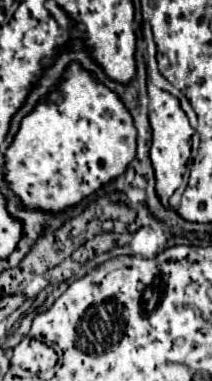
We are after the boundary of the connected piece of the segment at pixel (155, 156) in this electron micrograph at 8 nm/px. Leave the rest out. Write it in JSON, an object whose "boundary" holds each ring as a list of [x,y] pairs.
{"boundary":[[[147,86],[149,90],[149,120],[153,128],[153,146],[151,146],[151,160],[155,166],[155,178],[157,178],[157,194],[167,204],[169,198],[175,194],[175,190],[183,182],[183,174],[189,164],[191,154],[191,136],[193,128],[187,120],[187,114],[179,106],[179,100],[169,94],[167,90],[161,90],[157,86]]]}

